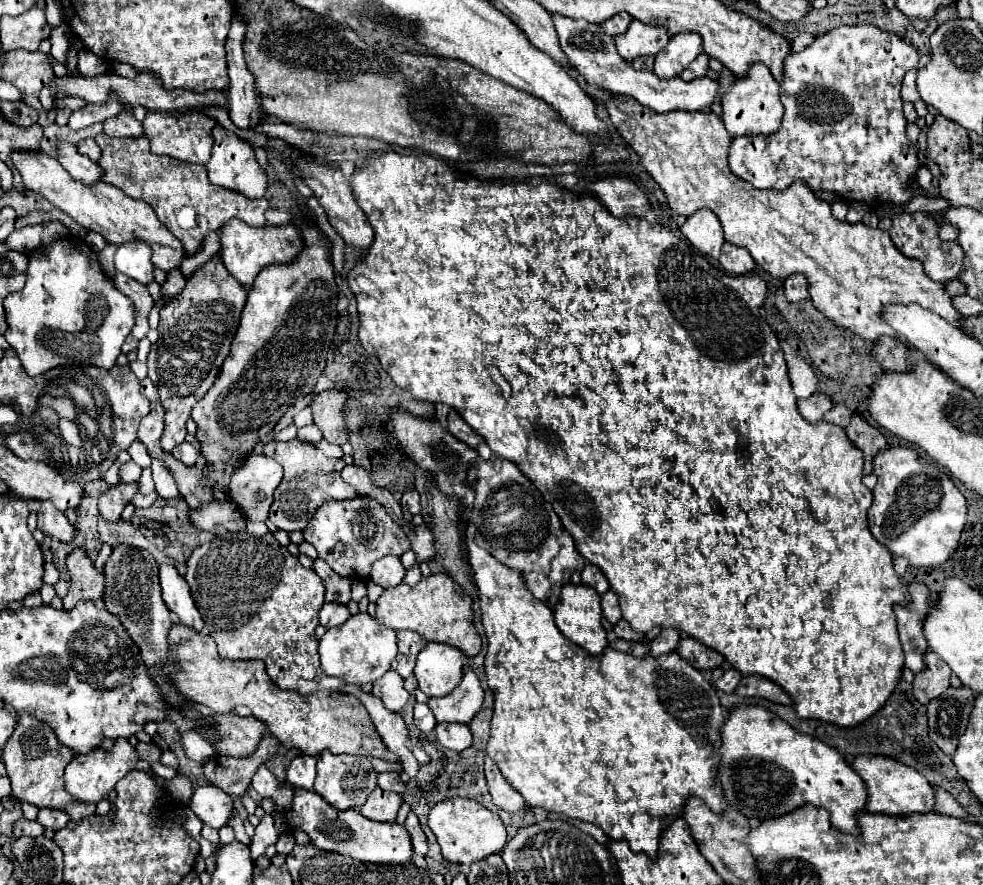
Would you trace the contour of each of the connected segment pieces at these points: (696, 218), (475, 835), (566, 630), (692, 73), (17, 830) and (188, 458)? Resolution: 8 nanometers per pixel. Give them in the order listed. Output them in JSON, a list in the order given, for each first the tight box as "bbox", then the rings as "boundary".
[{"bbox":[681,210,725,258],"boundary":[[[697,210],[693,216],[687,218],[681,232],[697,250],[711,258],[719,258],[725,238],[721,222],[711,210]]]},{"bbox":[429,796,507,864],"boundary":[[[455,796],[435,804],[429,812],[429,828],[437,836],[443,858],[455,864],[479,862],[481,858],[487,858],[489,854],[499,854],[503,846],[507,844],[507,834],[505,834],[501,816],[469,798]]]},{"bbox":[555,584,607,656],"boundary":[[[585,584],[563,586],[561,598],[555,606],[555,624],[571,642],[575,642],[577,646],[581,646],[593,656],[601,656],[603,650],[607,648],[605,628],[601,624],[601,596],[595,594],[595,590]]]},{"bbox":[681,52,709,80],"boundary":[[[701,52],[683,72],[681,72],[681,78],[683,80],[693,80],[693,78],[699,78],[699,76],[705,76],[709,68],[709,56],[705,52]]]},{"bbox":[13,818,43,836],"boundary":[[[19,818],[15,822],[13,828],[13,836],[41,836],[43,834],[43,826],[37,820],[27,820],[27,818]]]},{"bbox":[173,442,199,466],"boundary":[[[183,442],[181,446],[177,446],[177,450],[173,450],[173,456],[175,456],[177,460],[181,460],[185,466],[195,466],[197,456],[199,456],[199,450],[197,450],[193,444]]]}]

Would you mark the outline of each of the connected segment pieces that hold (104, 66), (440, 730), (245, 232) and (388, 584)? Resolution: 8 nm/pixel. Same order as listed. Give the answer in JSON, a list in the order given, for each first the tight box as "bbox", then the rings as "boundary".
[{"bbox":[79,50,109,76],"boundary":[[[87,50],[79,52],[79,70],[83,72],[83,76],[101,76],[105,72],[109,72],[109,64],[103,58],[95,58],[93,54],[89,54]]]},{"bbox":[435,724,473,752],"boundary":[[[437,724],[435,732],[437,732],[437,740],[449,750],[461,752],[469,748],[473,742],[471,730],[465,724]]]},{"bbox":[219,220,303,286],"boundary":[[[229,220],[219,230],[219,236],[221,236],[221,258],[223,258],[225,268],[231,272],[231,276],[235,280],[239,280],[241,284],[247,284],[247,286],[253,284],[255,276],[265,266],[275,264],[275,262],[291,262],[301,252],[301,246],[303,246],[301,234],[293,224],[281,226],[281,228],[275,228],[275,226],[255,228],[241,220]]]},{"bbox":[371,556,405,588],"boundary":[[[385,556],[377,560],[371,568],[371,582],[379,584],[381,588],[393,588],[401,584],[403,576],[405,576],[405,568],[401,566],[397,556]]]}]

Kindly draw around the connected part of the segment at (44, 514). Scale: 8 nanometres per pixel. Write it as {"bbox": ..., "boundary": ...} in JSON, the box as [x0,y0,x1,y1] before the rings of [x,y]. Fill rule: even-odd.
{"bbox":[37,502,77,544],"boundary":[[[41,502],[37,528],[45,536],[51,536],[51,538],[55,538],[59,542],[67,542],[67,544],[71,544],[75,534],[77,534],[75,526],[67,520],[67,516],[61,510],[57,510],[53,506],[53,502]]]}

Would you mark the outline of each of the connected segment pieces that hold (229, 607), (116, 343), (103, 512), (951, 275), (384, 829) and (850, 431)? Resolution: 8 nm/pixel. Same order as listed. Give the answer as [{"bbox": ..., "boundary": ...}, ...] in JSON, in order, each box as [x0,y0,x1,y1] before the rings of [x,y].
[{"bbox":[185,530,343,694],"boundary":[[[247,530],[215,536],[211,542],[193,550],[187,560],[185,580],[205,624],[211,628],[211,636],[219,646],[221,658],[235,662],[263,660],[269,678],[281,690],[297,690],[299,694],[337,690],[343,684],[339,678],[325,676],[319,662],[319,642],[315,638],[315,628],[319,624],[319,610],[325,602],[323,580],[315,574],[315,570],[303,568],[297,556],[289,554],[289,550],[281,546],[271,532],[259,538]]]},{"bbox":[5,236,135,378],"boundary":[[[77,236],[61,238],[49,246],[41,246],[31,252],[27,284],[21,292],[13,292],[5,298],[5,312],[9,324],[5,338],[17,352],[25,374],[29,374],[31,378],[65,364],[99,366],[111,370],[117,356],[121,354],[121,344],[131,334],[131,328],[135,324],[133,302],[125,294],[121,294],[111,280],[105,278],[99,268],[97,254],[87,246],[83,238]]]},{"bbox":[99,484,137,522],"boundary":[[[119,484],[99,496],[99,516],[107,522],[119,522],[127,502],[137,494],[137,484]]]},{"bbox":[889,212,963,282],"boundary":[[[901,212],[897,216],[893,216],[893,226],[889,230],[889,236],[893,240],[893,244],[907,256],[907,258],[915,258],[921,260],[925,266],[925,274],[929,274],[931,280],[937,282],[949,282],[961,276],[961,262],[963,256],[961,254],[961,246],[957,246],[957,242],[945,242],[939,238],[939,226],[937,222],[933,222],[933,218],[929,218],[929,214],[925,212]]]},{"bbox":[283,788,411,864],"boundary":[[[293,788],[293,804],[283,816],[285,830],[303,830],[311,842],[319,850],[337,852],[343,856],[351,856],[363,862],[377,862],[377,864],[409,864],[411,862],[411,838],[409,832],[397,824],[397,822],[373,822],[369,818],[363,818],[363,814],[357,808],[339,812],[333,806],[329,806],[321,796],[317,796],[313,790],[301,790]]]},{"bbox":[845,414,887,474],"boundary":[[[855,414],[849,422],[849,426],[845,426],[845,434],[847,438],[853,442],[853,446],[857,446],[863,452],[863,460],[865,460],[865,474],[871,474],[871,462],[875,458],[875,454],[883,448],[887,448],[887,440],[885,436],[871,424],[867,424],[859,414]]]}]

